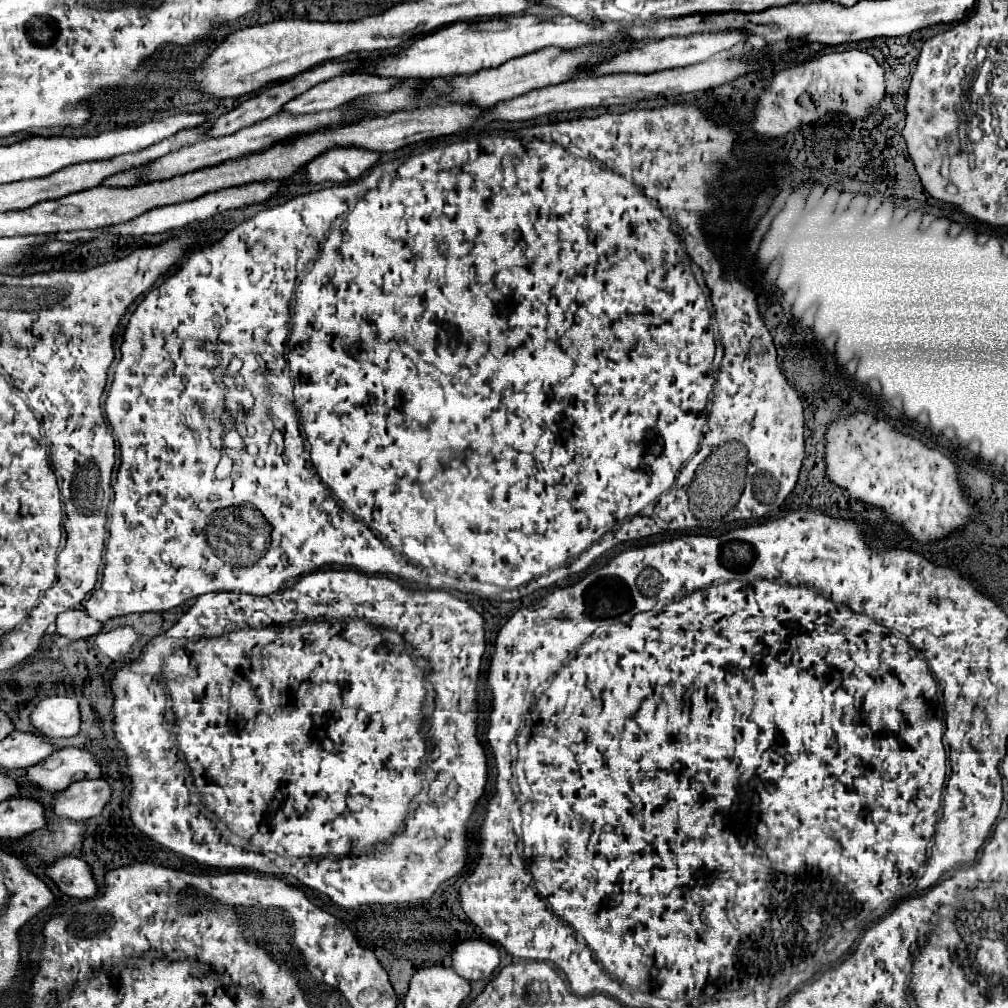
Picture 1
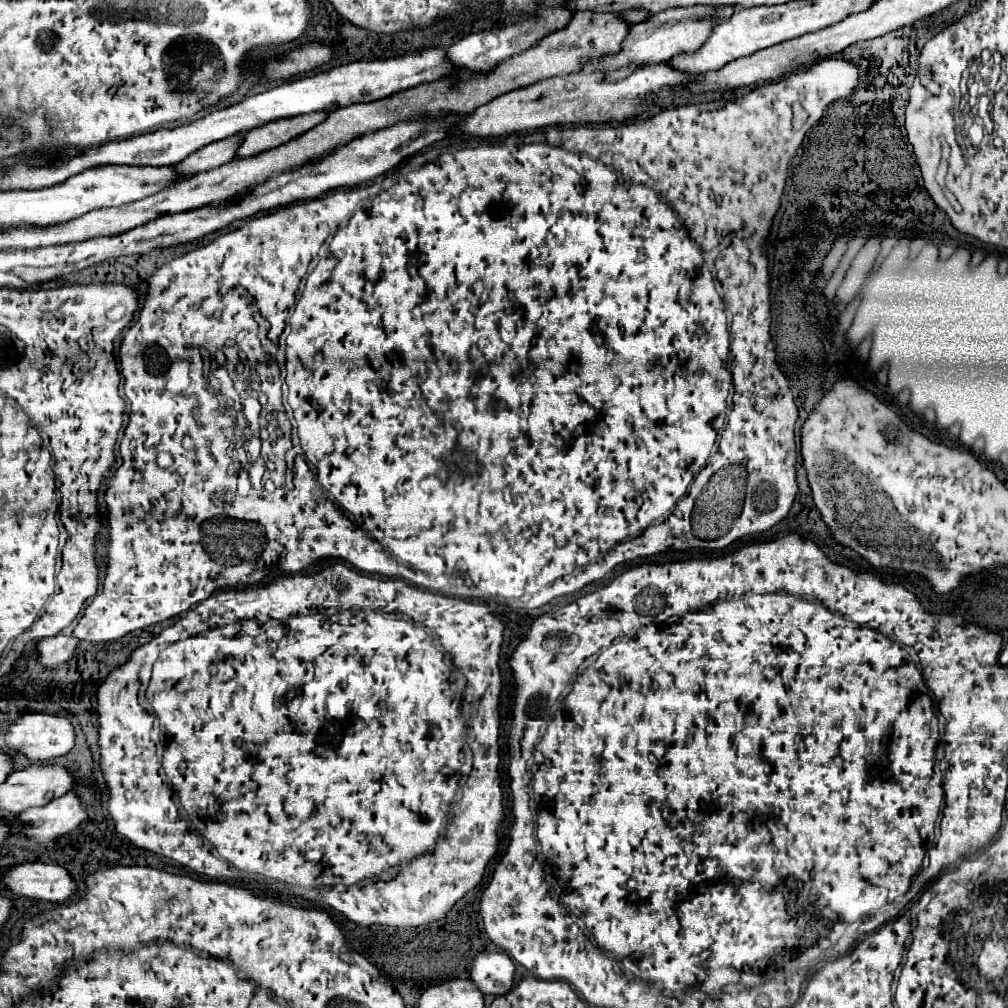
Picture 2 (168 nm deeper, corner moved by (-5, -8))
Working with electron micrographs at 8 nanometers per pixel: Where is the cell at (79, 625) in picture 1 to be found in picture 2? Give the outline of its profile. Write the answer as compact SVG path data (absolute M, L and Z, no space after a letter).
M58 634L54 638L44 638L42 642L36 644L38 662L44 668L58 668L66 660L70 660L70 656L74 654L76 644L78 644L76 638L64 636L64 634Z

